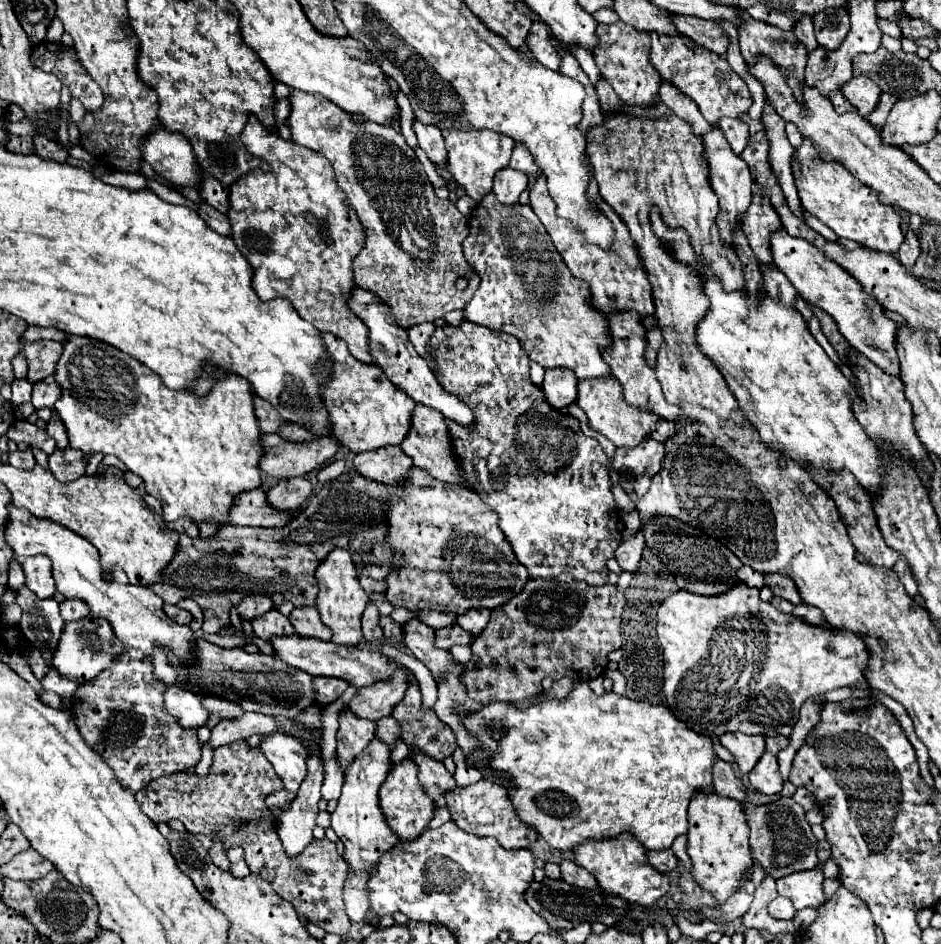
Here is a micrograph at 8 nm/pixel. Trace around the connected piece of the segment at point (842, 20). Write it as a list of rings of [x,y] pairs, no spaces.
[[[832,8],[832,10],[822,10],[812,16],[814,30],[816,30],[816,40],[820,46],[832,50],[842,44],[842,40],[848,34],[850,22],[848,22],[848,10],[846,8]]]

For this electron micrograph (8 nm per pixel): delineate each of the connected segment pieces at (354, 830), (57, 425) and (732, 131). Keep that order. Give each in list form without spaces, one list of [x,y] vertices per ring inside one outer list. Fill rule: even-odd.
[[[374,738],[366,746],[366,750],[346,766],[342,794],[338,798],[336,810],[332,812],[332,830],[344,842],[344,850],[346,850],[344,860],[352,868],[348,876],[348,884],[344,888],[344,902],[346,902],[346,912],[354,922],[362,920],[368,912],[368,896],[364,892],[364,884],[370,878],[372,866],[384,854],[384,850],[392,848],[398,842],[396,834],[384,824],[384,814],[380,812],[378,806],[378,788],[386,780],[388,768],[390,768],[390,748]]]
[[[52,412],[52,418],[50,418],[50,422],[48,422],[46,432],[48,432],[48,434],[54,438],[54,440],[56,440],[58,450],[68,448],[68,434],[66,434],[66,428],[64,428],[62,420],[56,416],[56,412]]]
[[[724,118],[724,120],[718,120],[718,128],[724,132],[728,144],[732,146],[732,150],[736,154],[742,154],[742,150],[746,148],[748,144],[748,124],[740,122],[738,118]]]

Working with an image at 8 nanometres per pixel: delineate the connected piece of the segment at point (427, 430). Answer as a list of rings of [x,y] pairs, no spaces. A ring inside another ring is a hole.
[[[416,404],[412,416],[410,416],[410,430],[400,448],[412,458],[414,466],[428,470],[432,476],[436,476],[440,482],[460,484],[460,478],[456,476],[456,460],[452,460],[452,454],[448,452],[448,426],[444,424],[444,416],[436,412],[430,406]]]

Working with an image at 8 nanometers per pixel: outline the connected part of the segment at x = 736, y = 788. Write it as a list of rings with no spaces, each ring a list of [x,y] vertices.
[[[716,760],[714,762],[714,792],[720,794],[720,796],[728,796],[728,798],[734,798],[738,802],[744,802],[746,798],[746,788],[744,784],[740,782],[740,778],[734,774],[732,766],[724,760]]]

